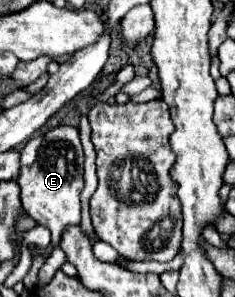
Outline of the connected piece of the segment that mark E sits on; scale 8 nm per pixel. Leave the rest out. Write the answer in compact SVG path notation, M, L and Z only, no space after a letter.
M58 125L44 133L38 157L30 167L20 169L20 201L24 211L38 223L52 231L52 247L58 247L60 233L68 225L80 225L80 191L84 187L84 151L78 129Z

